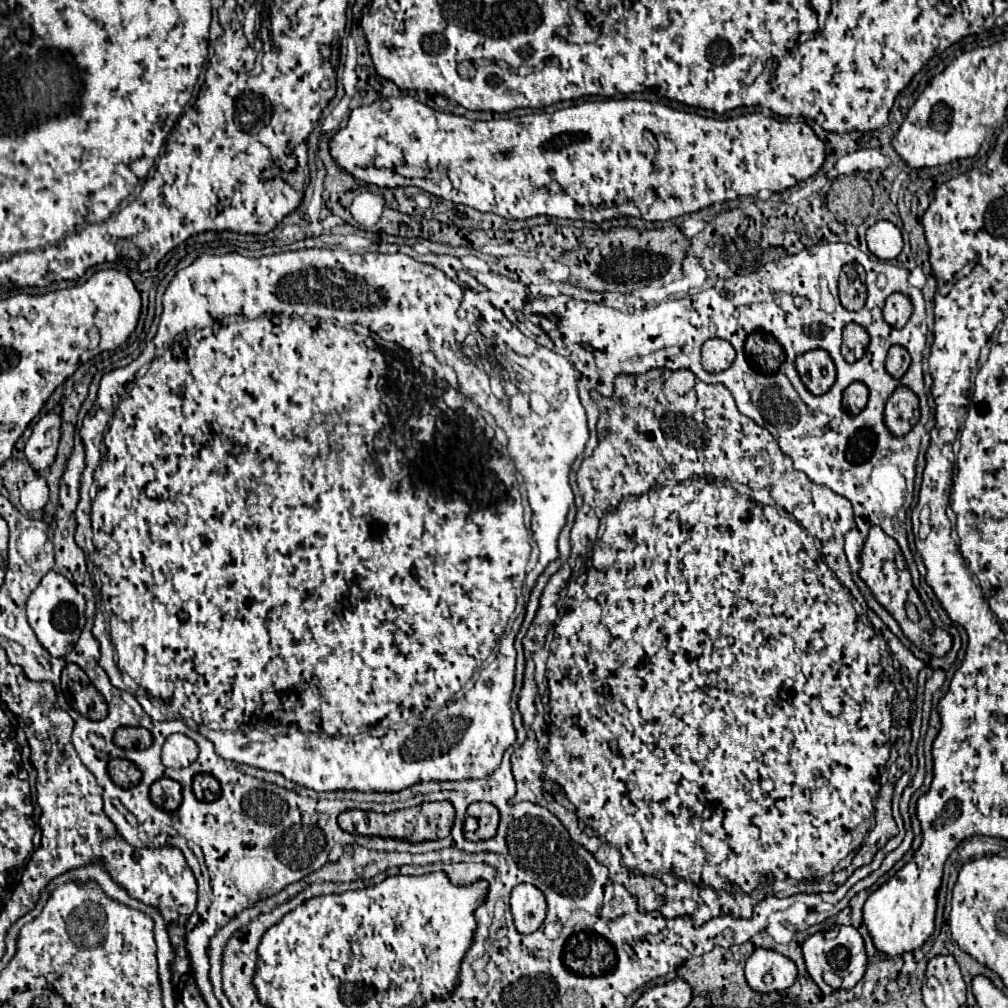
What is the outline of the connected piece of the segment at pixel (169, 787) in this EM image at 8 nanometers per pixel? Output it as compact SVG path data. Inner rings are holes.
M159 779L151 785L151 801L163 809L163 811L177 811L181 801L183 801L183 795L181 795L181 785L173 779Z

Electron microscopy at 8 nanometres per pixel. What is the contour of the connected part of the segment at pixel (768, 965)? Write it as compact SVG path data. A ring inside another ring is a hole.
M755 949L755 953L747 959L745 965L745 979L749 987L757 993L783 991L793 985L795 977L797 977L795 963L789 957L769 949ZM767 973L773 977L771 983L763 981Z

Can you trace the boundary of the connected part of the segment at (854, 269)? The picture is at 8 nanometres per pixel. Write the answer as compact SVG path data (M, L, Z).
M845 265L839 277L839 299L847 311L859 311L865 305L865 269L861 265Z

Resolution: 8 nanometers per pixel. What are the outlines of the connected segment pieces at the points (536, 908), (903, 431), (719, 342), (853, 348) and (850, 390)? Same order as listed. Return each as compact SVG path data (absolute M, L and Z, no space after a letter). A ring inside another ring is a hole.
M521 883L511 891L511 913L519 933L537 931L545 919L545 909L545 897L535 885Z
M897 387L885 405L885 425L895 437L907 435L919 421L919 399L907 387Z
M709 339L703 345L703 369L709 373L721 373L735 361L735 349L723 339Z
M849 323L843 329L843 345L841 345L841 355L845 357L847 363L859 361L865 355L865 349L869 345L869 335L867 331L857 325L857 323Z
M855 381L855 383L851 383L851 385L843 391L843 411L845 411L847 415L855 417L855 415L859 415L859 413L865 409L867 399L869 399L867 387L865 387L863 383Z

